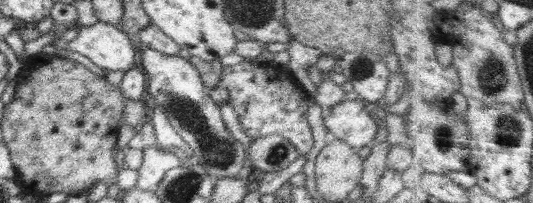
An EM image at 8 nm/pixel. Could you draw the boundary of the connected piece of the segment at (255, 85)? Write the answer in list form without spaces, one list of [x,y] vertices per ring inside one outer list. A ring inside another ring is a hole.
[[[253,62],[224,67],[217,87],[228,89],[226,104],[234,108],[242,129],[252,139],[277,133],[292,143],[299,155],[305,155],[312,149],[314,140],[307,120],[306,99],[286,67]]]

